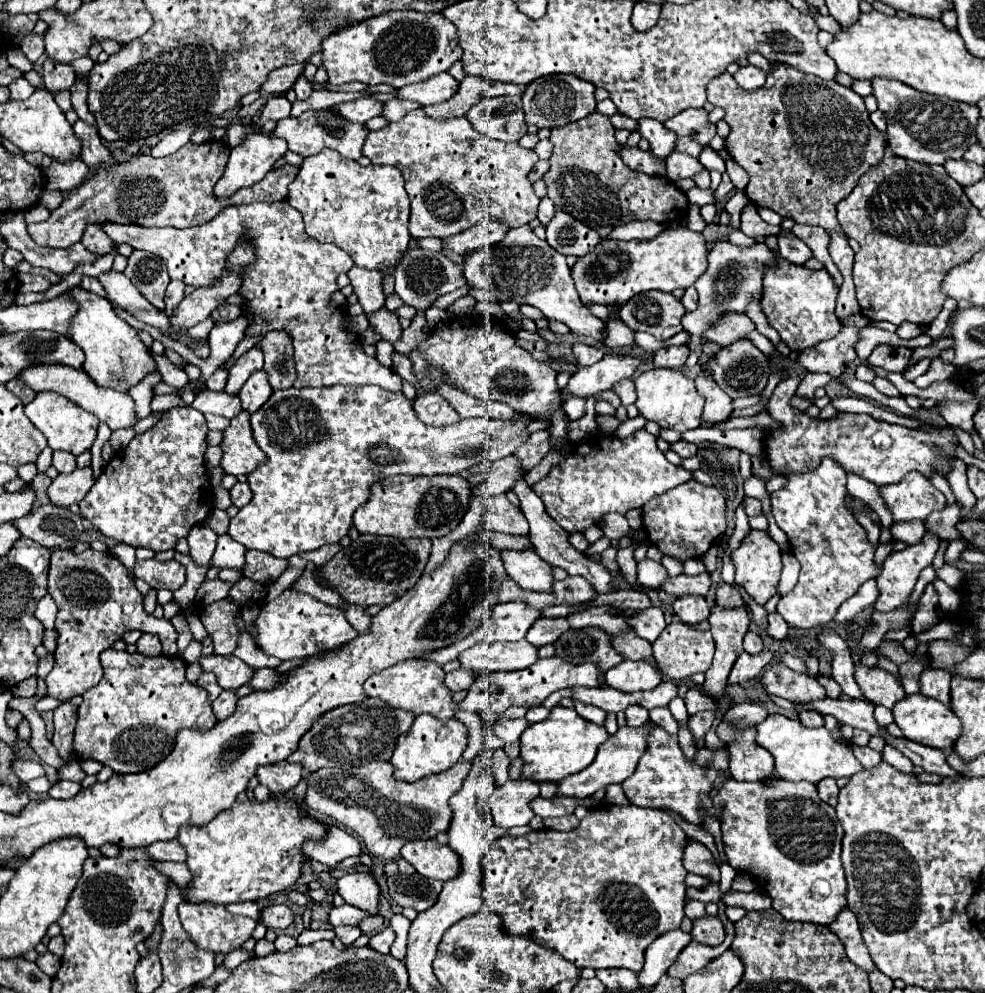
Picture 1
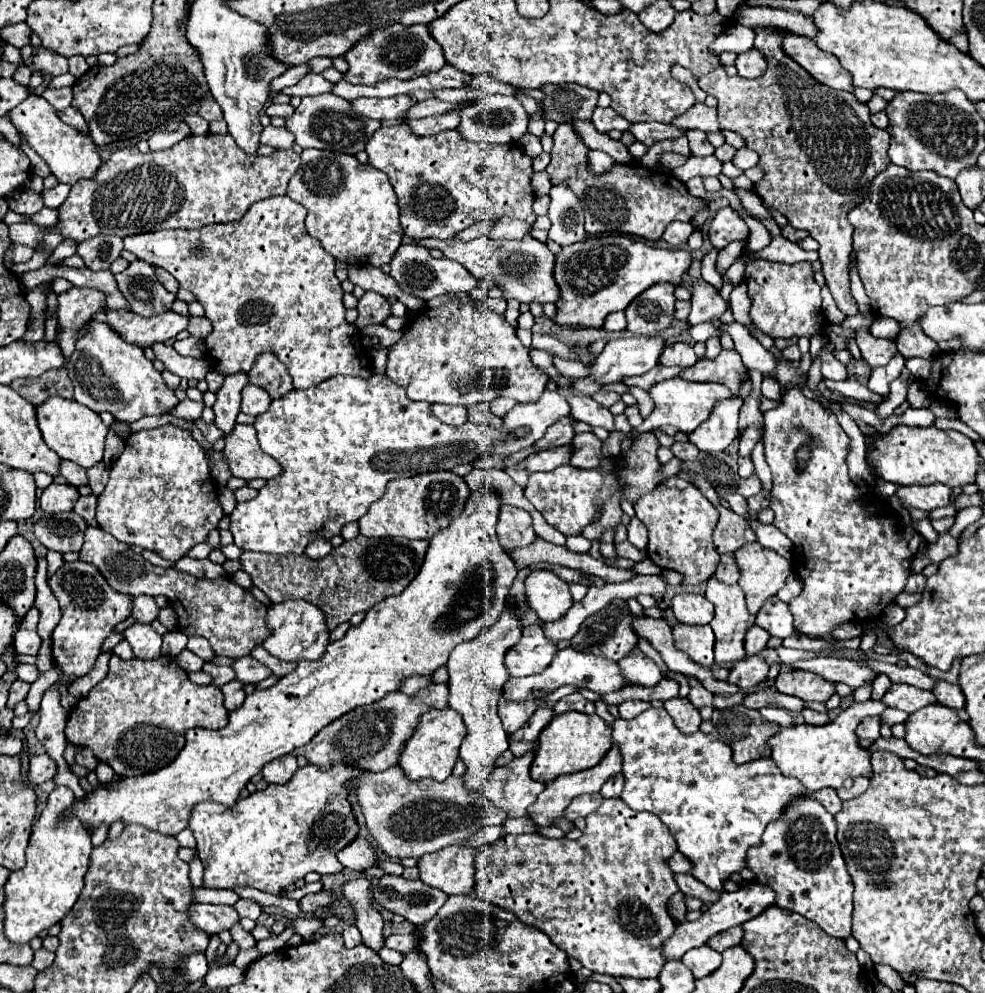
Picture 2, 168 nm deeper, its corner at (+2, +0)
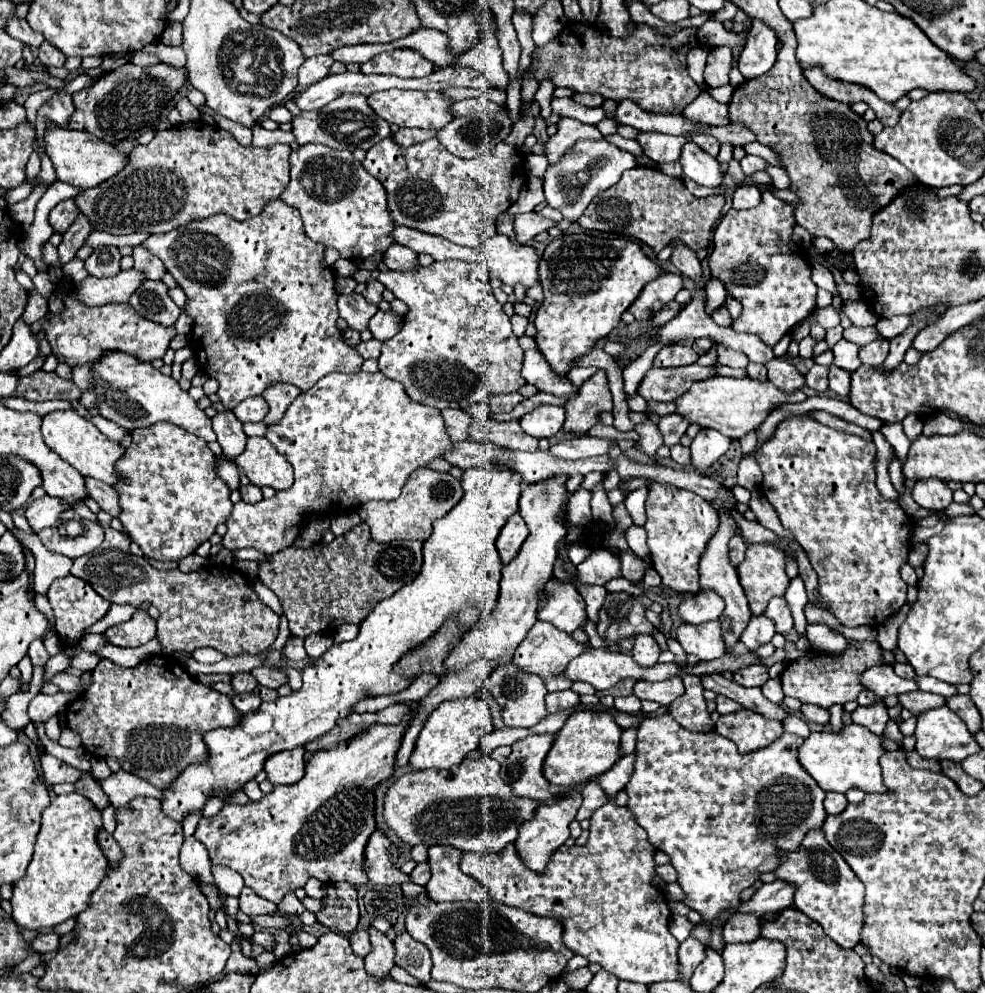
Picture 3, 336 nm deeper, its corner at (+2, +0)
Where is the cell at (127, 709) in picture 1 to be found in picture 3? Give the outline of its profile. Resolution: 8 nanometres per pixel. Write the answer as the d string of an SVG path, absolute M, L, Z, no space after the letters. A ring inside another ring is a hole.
M152 656L152 658L146 658L144 662L140 662L140 664L134 666L134 668L122 668L122 666L118 666L118 664L110 662L110 660L100 660L100 664L98 664L98 666L94 668L94 672L92 672L92 684L90 684L90 688L88 688L82 696L78 696L74 702L70 702L68 708L66 708L66 724L68 724L68 728L70 728L72 732L80 734L82 746L86 748L86 752L90 752L90 754L96 756L96 758L108 758L108 756L116 758L116 760L120 762L122 770L134 772L138 778L150 782L150 784L156 786L156 788L166 788L186 766L194 764L194 762L202 762L202 760L206 758L206 746L204 746L204 742L202 742L202 734L204 734L204 732L214 730L214 728L222 728L222 726L236 726L238 722L240 722L240 712L234 708L230 696L220 694L220 692L216 692L216 690L204 686L204 684L198 682L196 678L192 678L192 676L186 672L184 664L182 664L178 658L174 658L174 656Z

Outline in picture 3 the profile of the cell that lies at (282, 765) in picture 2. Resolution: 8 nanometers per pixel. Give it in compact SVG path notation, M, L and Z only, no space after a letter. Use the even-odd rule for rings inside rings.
M304 748L278 752L264 764L272 784L296 784L304 776Z

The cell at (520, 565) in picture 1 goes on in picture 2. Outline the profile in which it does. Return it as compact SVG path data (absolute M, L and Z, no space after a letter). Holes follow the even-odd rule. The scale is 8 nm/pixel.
M550 570L530 572L526 578L526 598L542 622L560 620L574 604L568 584Z

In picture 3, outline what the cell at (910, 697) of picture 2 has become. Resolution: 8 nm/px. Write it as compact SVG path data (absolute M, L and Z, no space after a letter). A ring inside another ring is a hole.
M914 690L914 692L898 694L898 702L902 704L902 708L906 708L914 716L918 716L926 710L942 706L946 700L944 700L944 696L938 696L938 694L928 694L928 692L922 692L922 690Z

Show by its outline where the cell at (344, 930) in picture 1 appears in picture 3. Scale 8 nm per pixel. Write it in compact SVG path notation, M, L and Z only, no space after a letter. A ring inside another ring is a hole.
M356 930L350 934L350 946L354 950L354 954L358 956L366 956L370 952L370 938L366 930Z

